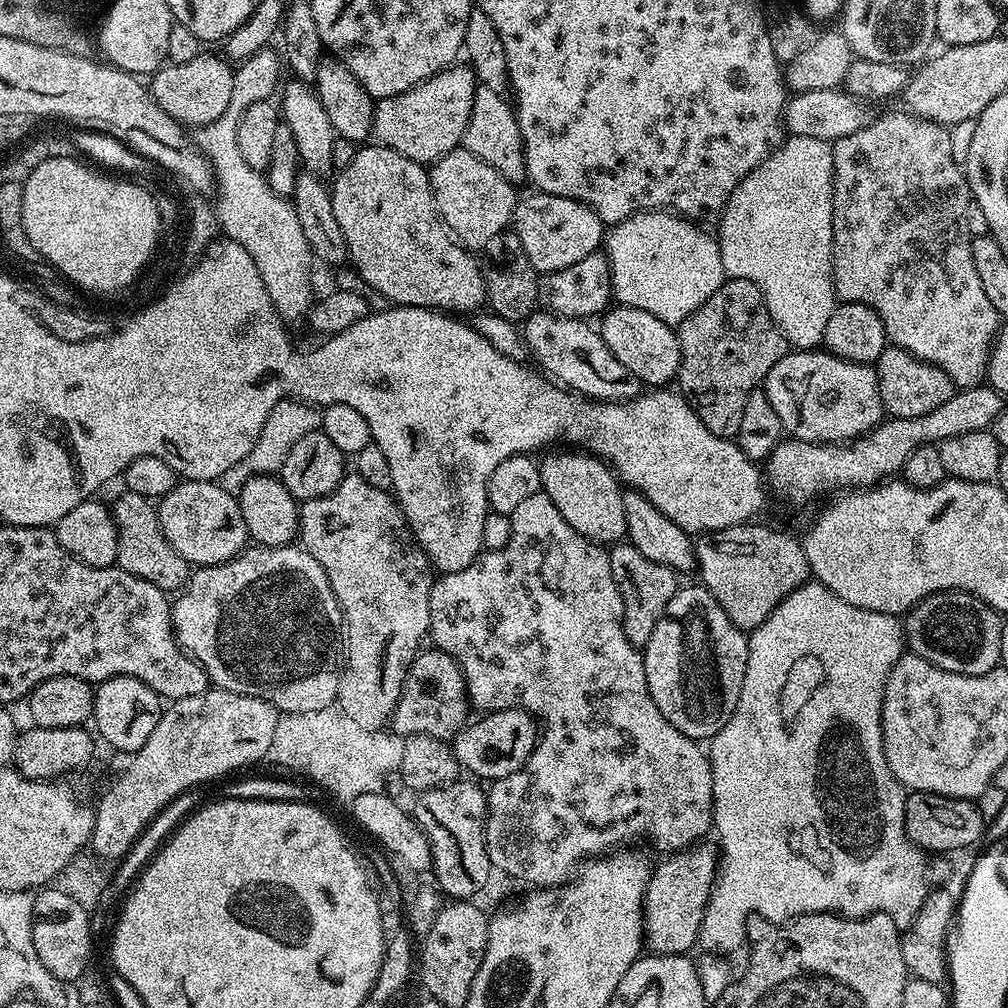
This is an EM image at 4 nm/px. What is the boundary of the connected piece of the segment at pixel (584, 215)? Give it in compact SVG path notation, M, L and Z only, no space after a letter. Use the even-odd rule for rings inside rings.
M536 192L531 195L532 196L526 197L525 200L523 197L523 199L517 203L514 213L514 231L518 238L518 242L522 242L522 250L526 254L526 258L530 258L530 266L534 266L537 273L543 274L546 272L553 272L554 270L566 270L566 266L574 266L574 262L582 262L582 258L586 258L586 254L594 254L598 251L606 236L606 226L598 218L598 214L594 209L588 207L587 204L583 204L580 200L571 200L570 198L562 198L561 196L551 196L545 192Z

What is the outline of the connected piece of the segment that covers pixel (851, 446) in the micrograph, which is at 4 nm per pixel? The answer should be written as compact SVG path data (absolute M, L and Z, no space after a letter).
M991 386L978 388L961 388L953 391L952 397L938 406L938 410L932 410L930 414L922 414L918 418L885 419L877 428L860 436L846 444L811 444L785 438L768 453L766 461L766 484L780 496L793 500L796 504L808 504L815 496L824 496L827 492L835 493L837 490L859 490L869 486L875 486L889 478L895 477L903 469L906 458L918 446L923 444L936 444L946 438L954 438L958 434L970 434L971 432L983 432L991 429L994 418L1006 407L1005 397L994 391Z

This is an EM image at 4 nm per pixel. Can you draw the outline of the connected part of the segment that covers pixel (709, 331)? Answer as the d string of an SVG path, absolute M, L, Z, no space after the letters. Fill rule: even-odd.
M725 279L713 296L680 321L678 335L679 391L710 434L735 438L746 398L763 385L774 362L790 351L788 339L770 318L762 290L749 280Z

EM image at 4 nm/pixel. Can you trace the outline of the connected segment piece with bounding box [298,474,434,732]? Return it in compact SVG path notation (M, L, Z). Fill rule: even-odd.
M346 474L340 480L340 484L330 494L319 496L313 500L305 500L299 505L300 509L300 530L298 533L299 543L309 554L326 570L326 578L330 578L330 590L334 590L334 598L338 598L340 609L344 615L344 635L346 637L346 659L342 665L340 674L340 695L338 697L338 707L350 718L368 731L379 732L391 721L392 711L396 708L396 703L400 697L400 691L404 685L404 680L408 672L412 669L412 660L416 653L421 651L426 637L429 635L428 623L430 622L430 590L434 583L434 569L428 556L420 549L420 543L412 537L412 531L408 528L408 520L404 517L404 512L400 505L385 489L378 486L370 486L366 478L355 474Z

